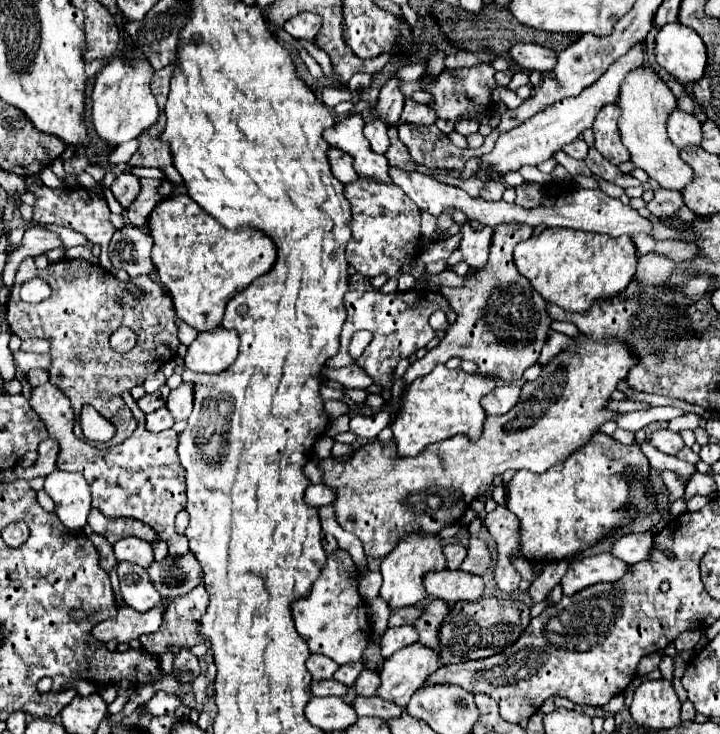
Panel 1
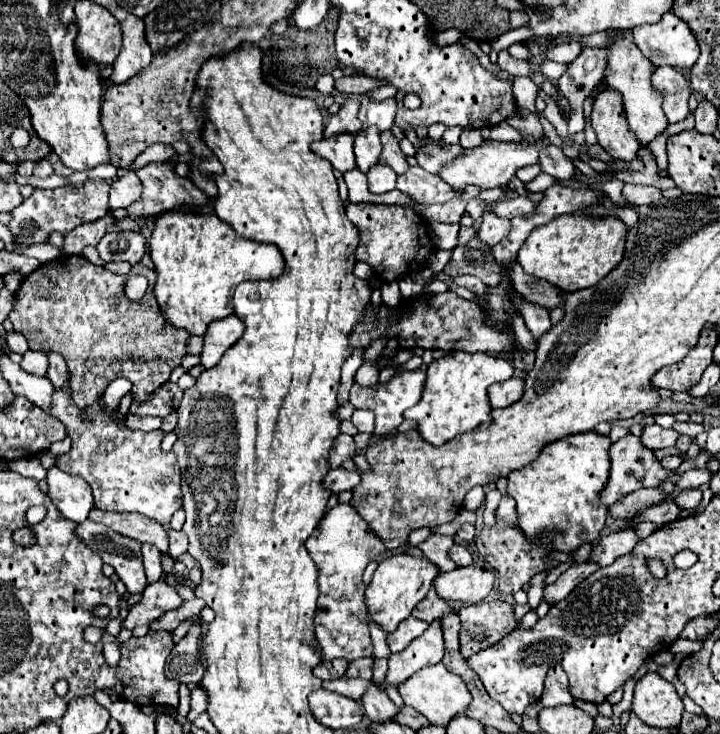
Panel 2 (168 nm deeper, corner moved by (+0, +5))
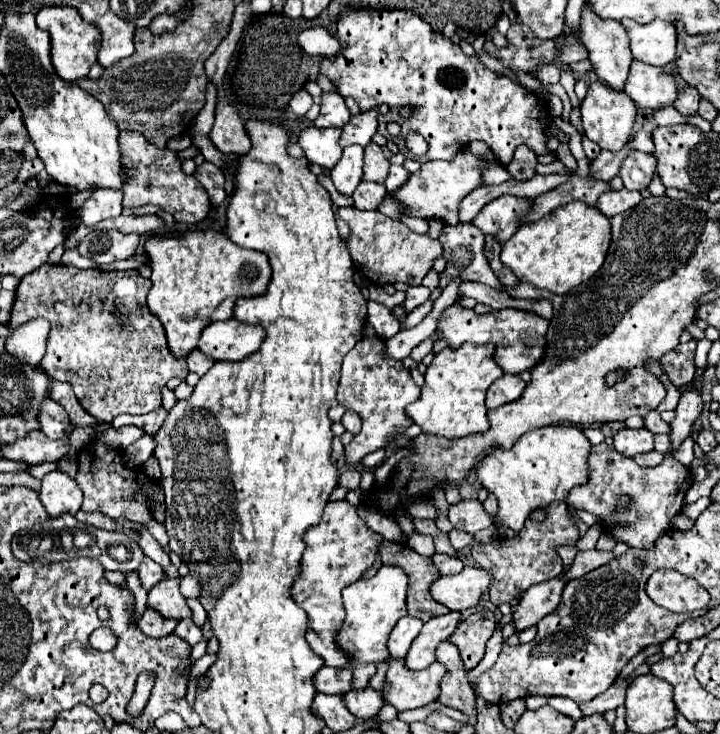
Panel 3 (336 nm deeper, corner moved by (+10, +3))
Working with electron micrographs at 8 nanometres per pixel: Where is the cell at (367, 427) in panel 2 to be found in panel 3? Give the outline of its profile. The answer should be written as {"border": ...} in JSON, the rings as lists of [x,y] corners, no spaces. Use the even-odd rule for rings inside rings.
{"border":[[[347,411],[341,423],[343,423],[343,425],[345,425],[345,429],[347,429],[347,431],[351,431],[353,435],[361,431],[361,417],[359,417],[355,411]]]}

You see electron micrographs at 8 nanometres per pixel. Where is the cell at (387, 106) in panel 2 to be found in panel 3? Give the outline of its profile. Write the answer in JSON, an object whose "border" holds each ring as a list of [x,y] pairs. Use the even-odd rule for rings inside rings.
{"border":[[[377,107],[377,111],[365,111],[365,113],[351,117],[349,123],[343,127],[343,135],[339,139],[341,147],[353,145],[353,143],[365,147],[367,143],[371,143],[375,131],[377,131],[379,113],[381,113],[381,107]]]}

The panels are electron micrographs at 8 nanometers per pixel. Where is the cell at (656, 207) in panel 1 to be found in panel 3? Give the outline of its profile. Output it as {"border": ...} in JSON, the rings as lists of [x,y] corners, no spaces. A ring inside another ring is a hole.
{"border":[[[627,189],[609,191],[609,193],[601,195],[601,199],[597,199],[597,209],[599,209],[603,215],[613,217],[613,215],[625,213],[627,209],[635,207],[641,199],[643,199],[643,197],[641,197],[639,191],[627,191]]]}

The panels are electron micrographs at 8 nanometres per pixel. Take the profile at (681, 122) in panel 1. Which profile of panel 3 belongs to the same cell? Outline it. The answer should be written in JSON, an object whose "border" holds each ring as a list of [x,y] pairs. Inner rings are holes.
{"border":[[[633,59],[629,77],[625,83],[625,93],[641,109],[655,111],[665,105],[673,105],[677,97],[677,83],[673,75],[665,73],[661,67],[653,67],[643,61]],[[633,73],[637,73],[635,79],[633,79]]]}

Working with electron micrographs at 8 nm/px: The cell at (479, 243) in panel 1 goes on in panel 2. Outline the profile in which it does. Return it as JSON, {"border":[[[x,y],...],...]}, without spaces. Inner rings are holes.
{"border":[[[487,213],[487,217],[483,217],[483,223],[477,231],[477,237],[481,243],[493,247],[497,245],[511,229],[511,223],[507,219],[499,219],[499,217],[491,217],[491,213]]]}

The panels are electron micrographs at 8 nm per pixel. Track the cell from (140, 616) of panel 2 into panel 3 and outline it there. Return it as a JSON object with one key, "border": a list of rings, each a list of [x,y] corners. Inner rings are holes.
{"border":[[[163,579],[149,591],[149,607],[165,615],[167,619],[185,619],[191,617],[191,609],[185,597],[179,591],[179,579]]]}

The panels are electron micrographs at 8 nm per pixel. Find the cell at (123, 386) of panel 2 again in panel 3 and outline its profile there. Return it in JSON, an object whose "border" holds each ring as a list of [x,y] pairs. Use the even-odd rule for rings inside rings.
{"border":[[[33,431],[25,439],[19,439],[13,445],[1,447],[1,451],[7,459],[37,465],[37,463],[45,463],[45,461],[59,461],[69,451],[69,447],[71,445],[65,439],[53,441],[53,439],[45,437],[45,433]]]}

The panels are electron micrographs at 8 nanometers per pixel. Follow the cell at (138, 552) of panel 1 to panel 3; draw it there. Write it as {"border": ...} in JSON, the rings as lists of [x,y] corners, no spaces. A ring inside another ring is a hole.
{"border":[[[145,559],[139,567],[139,577],[141,577],[141,583],[143,583],[143,589],[149,591],[153,589],[161,579],[163,579],[163,569],[159,563],[151,561],[151,559]]]}

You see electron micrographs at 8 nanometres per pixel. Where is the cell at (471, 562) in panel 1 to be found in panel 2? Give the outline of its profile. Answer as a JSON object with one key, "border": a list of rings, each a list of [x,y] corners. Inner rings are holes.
{"border":[[[433,534],[418,547],[429,560],[433,561],[439,567],[441,572],[448,572],[457,567],[449,559],[447,553],[447,549],[450,549],[453,544],[453,536]]]}

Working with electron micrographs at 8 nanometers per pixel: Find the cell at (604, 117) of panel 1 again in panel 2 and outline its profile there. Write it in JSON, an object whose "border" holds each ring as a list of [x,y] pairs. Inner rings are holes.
{"border":[[[605,87],[593,103],[591,121],[593,121],[593,129],[597,133],[599,145],[613,159],[631,161],[637,157],[639,143],[635,141],[635,137],[631,137],[631,131],[627,129],[619,93]]]}

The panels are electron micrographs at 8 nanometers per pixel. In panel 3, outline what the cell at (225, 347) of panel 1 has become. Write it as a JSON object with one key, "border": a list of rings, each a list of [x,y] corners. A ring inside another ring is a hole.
{"border":[[[237,319],[211,323],[199,339],[199,349],[217,361],[239,361],[255,353],[265,339],[265,331],[257,325]]]}

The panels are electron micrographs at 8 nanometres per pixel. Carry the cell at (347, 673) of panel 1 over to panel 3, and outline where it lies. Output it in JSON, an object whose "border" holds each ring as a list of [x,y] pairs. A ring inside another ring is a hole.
{"border":[[[365,665],[365,667],[357,667],[357,671],[353,671],[353,689],[365,689],[369,685],[369,679],[375,675],[377,667],[375,665]]]}

